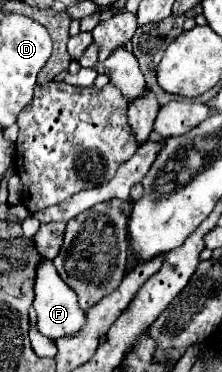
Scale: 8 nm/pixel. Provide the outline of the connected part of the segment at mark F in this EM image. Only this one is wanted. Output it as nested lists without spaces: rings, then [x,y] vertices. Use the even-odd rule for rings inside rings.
[[[44,258],[40,262],[40,268],[38,268],[38,274],[36,274],[36,282],[34,282],[34,292],[36,292],[34,310],[36,310],[36,318],[38,318],[36,328],[38,328],[40,334],[44,334],[46,338],[58,340],[58,338],[64,338],[64,336],[74,336],[74,334],[78,334],[84,328],[86,310],[80,308],[76,292],[58,276],[52,260]]]

